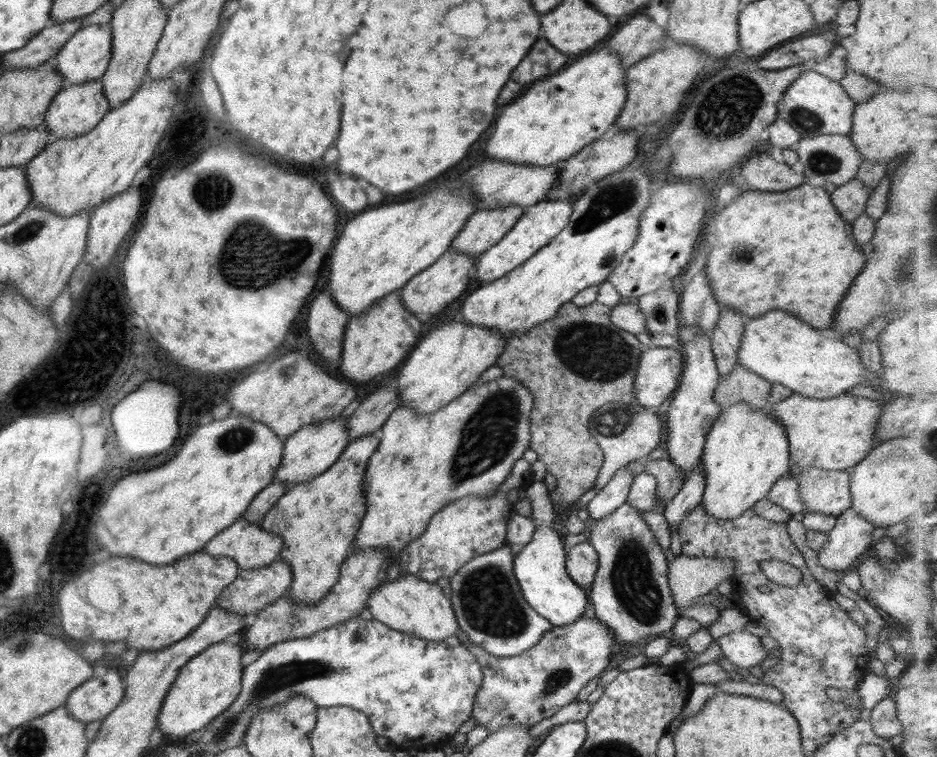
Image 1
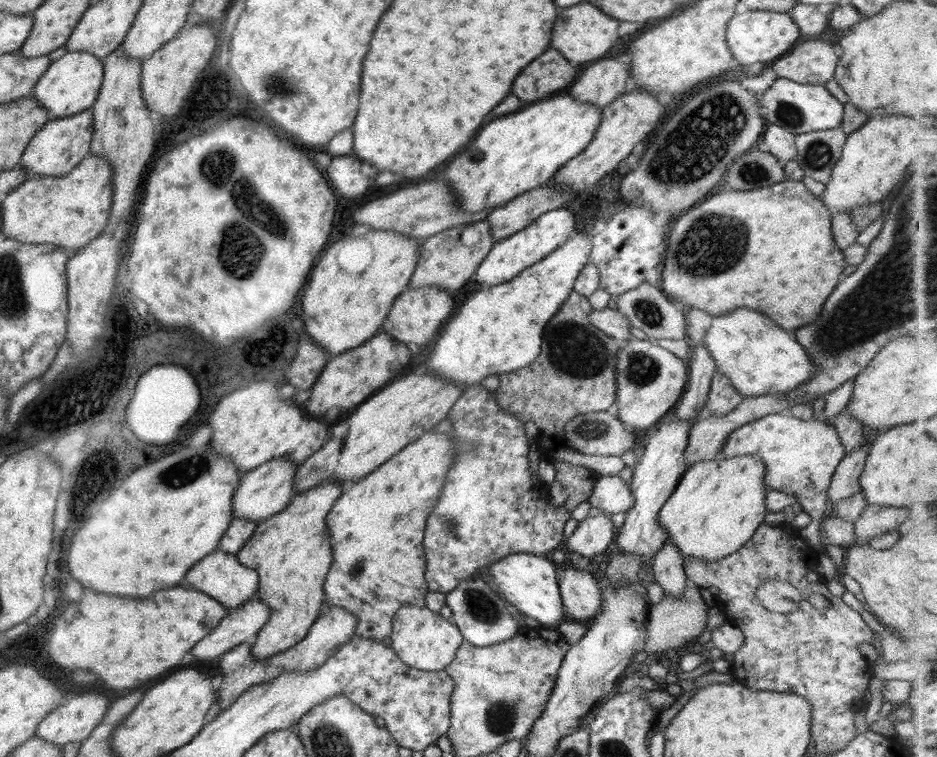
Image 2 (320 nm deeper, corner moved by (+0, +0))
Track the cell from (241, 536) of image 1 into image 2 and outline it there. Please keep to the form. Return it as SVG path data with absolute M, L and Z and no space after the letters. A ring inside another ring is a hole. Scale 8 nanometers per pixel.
M218 548L190 568L181 584L194 590L201 590L204 594L215 598L228 611L249 602L257 592L258 583L259 576L255 570L242 566L235 554Z

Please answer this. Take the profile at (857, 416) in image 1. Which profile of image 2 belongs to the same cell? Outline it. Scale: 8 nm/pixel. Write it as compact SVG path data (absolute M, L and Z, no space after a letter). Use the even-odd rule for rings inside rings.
M789 412L767 414L733 430L719 456L732 458L740 454L756 454L762 459L766 467L765 483L768 489L782 490L795 496L802 510L811 516L807 527L799 530L801 538L818 554L826 554L819 541L819 524L829 515L828 489L834 472L845 458L845 448L834 425L831 422L825 424L817 421L817 416L805 421L793 417Z

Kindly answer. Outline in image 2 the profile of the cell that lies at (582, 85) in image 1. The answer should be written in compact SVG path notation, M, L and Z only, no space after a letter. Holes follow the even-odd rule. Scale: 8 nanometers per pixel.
M556 93L532 106L496 118L458 154L444 172L444 182L456 193L466 213L499 208L551 180L562 165L580 154L594 138L602 108L581 102L571 94Z

